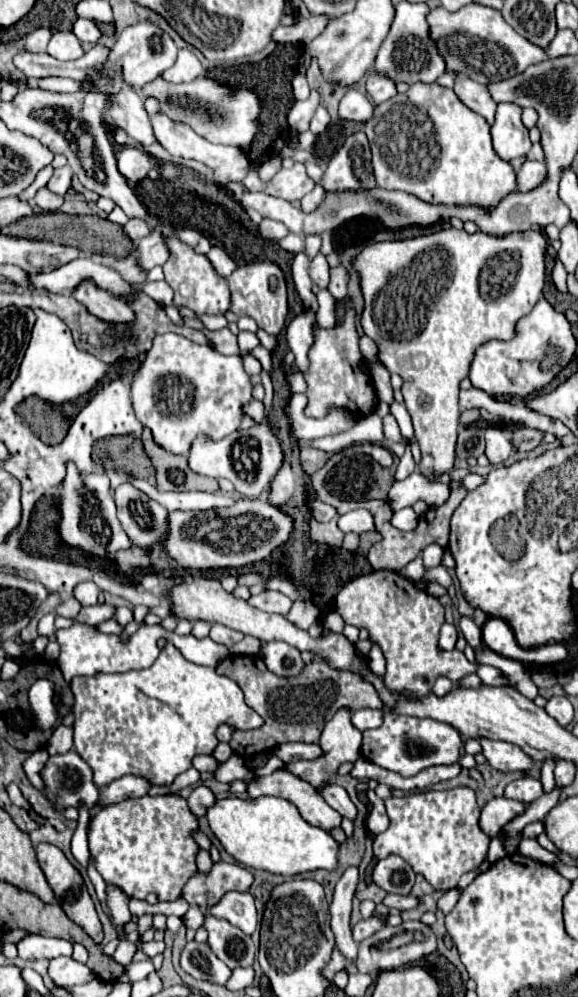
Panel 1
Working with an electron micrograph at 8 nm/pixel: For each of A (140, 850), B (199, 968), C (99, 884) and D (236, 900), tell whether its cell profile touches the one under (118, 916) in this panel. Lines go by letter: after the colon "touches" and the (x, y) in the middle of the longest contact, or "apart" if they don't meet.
A: touches (120, 889)
B: apart
C: touches (106, 900)
D: apart

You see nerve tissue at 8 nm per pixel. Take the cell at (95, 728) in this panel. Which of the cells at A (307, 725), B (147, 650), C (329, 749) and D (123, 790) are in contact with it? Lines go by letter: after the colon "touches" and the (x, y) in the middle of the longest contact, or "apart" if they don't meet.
A: touches (244, 701)
B: touches (117, 671)
C: apart
D: touches (127, 775)

